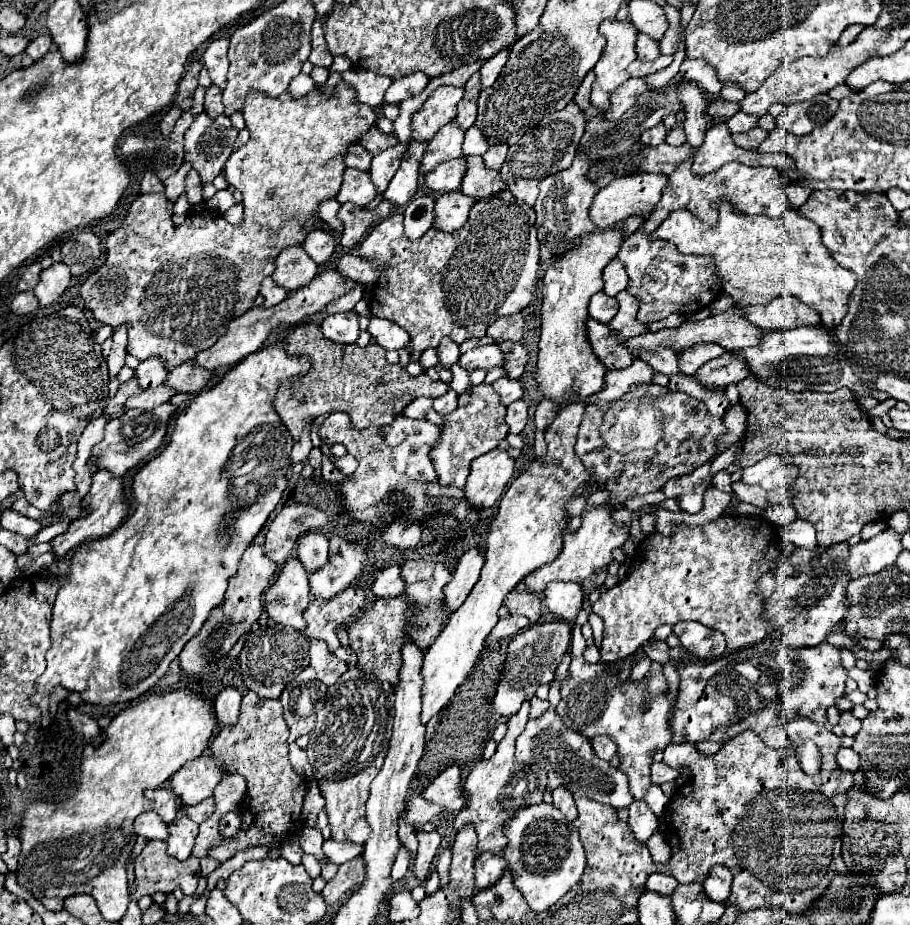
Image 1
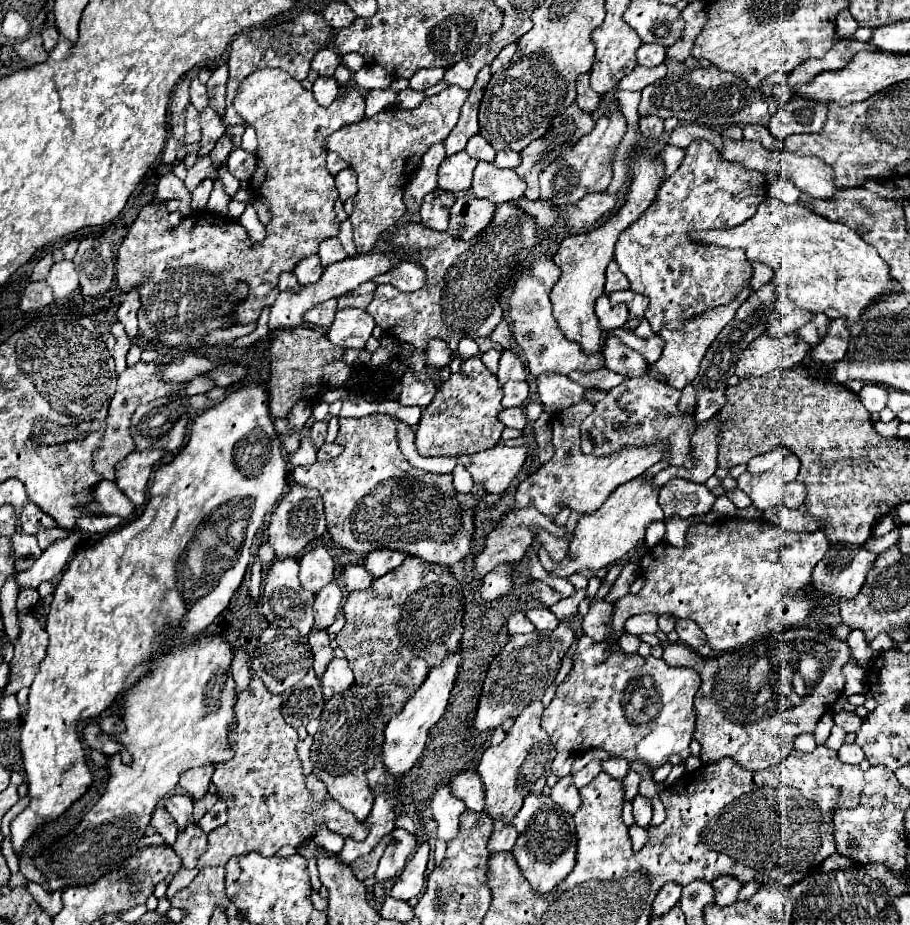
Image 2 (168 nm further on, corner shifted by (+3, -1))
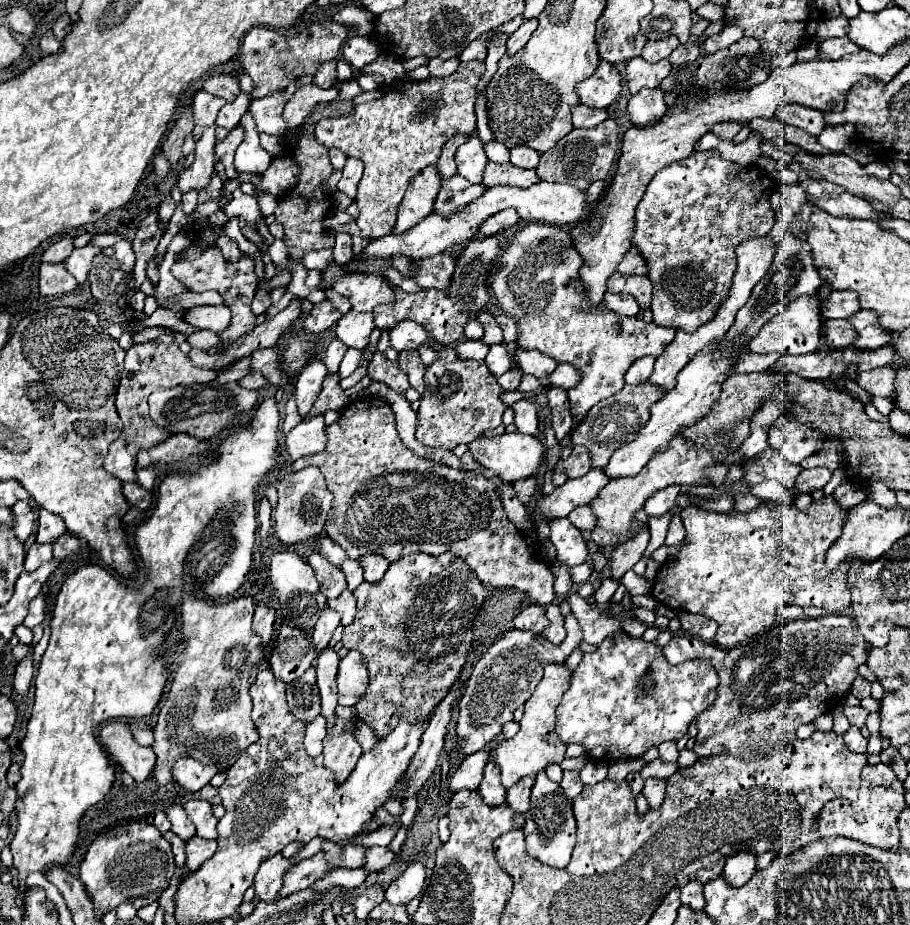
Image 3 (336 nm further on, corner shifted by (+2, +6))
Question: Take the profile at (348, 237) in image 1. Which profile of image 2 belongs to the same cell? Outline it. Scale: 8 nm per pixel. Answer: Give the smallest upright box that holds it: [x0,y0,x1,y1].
[325,85,469,255]

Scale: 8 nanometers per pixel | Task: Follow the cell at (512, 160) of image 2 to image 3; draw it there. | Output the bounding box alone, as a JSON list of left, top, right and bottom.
[510,146,540,168]

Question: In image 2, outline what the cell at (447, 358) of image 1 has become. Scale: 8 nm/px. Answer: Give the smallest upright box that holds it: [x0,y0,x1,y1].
[425,339,453,369]

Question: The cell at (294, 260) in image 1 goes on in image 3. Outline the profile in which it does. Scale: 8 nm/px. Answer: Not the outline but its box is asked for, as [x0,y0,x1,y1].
[320,262,392,312]

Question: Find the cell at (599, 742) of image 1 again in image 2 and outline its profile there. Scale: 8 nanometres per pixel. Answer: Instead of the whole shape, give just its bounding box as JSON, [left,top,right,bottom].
[573,761,601,787]

